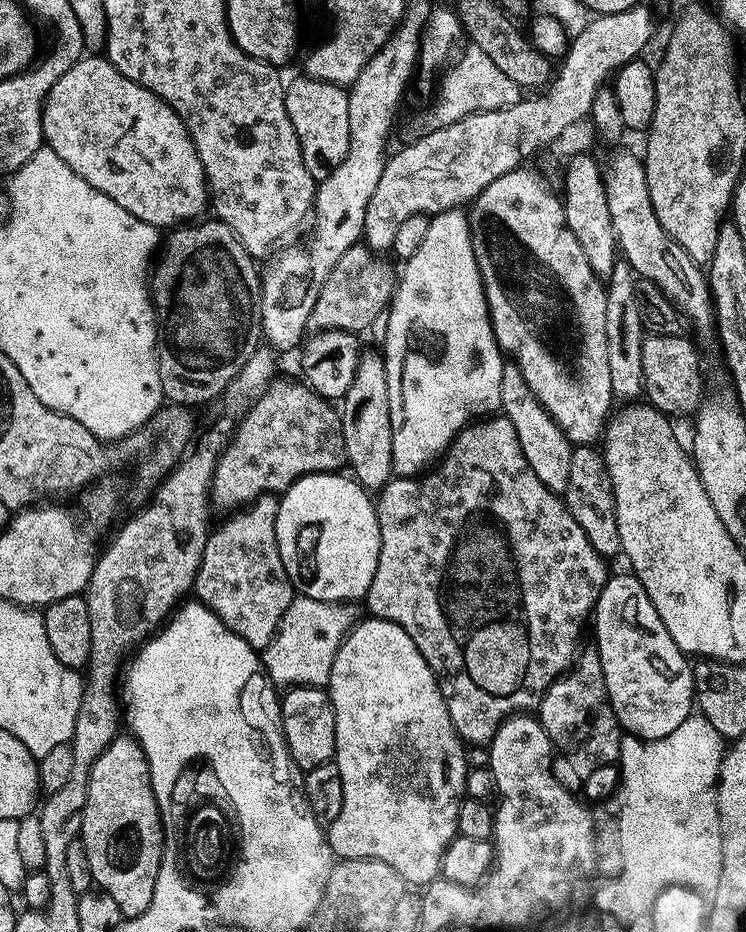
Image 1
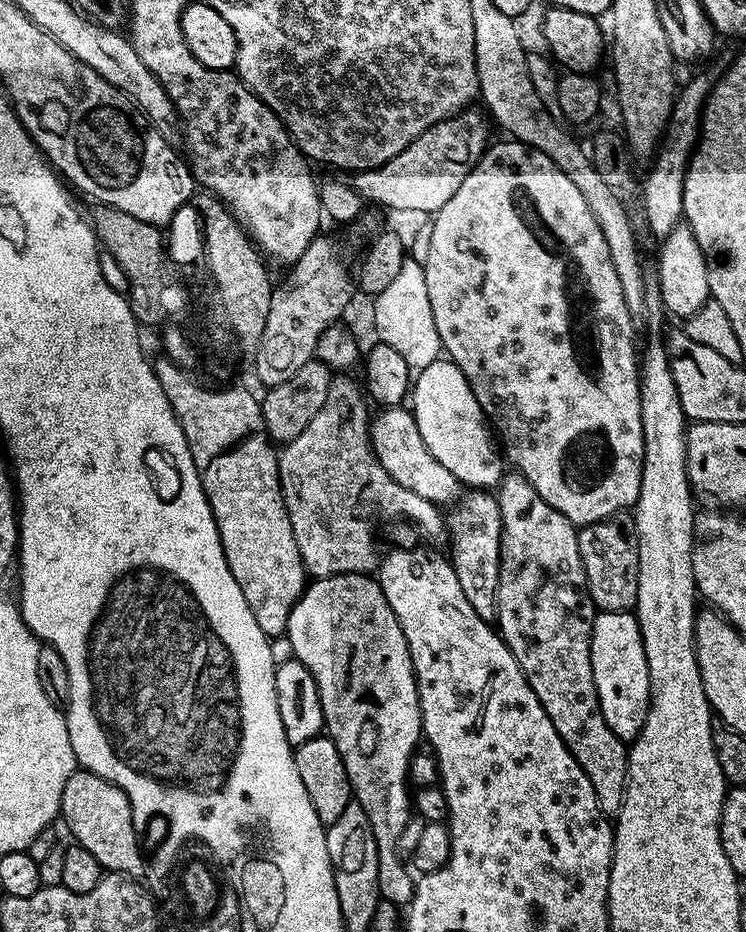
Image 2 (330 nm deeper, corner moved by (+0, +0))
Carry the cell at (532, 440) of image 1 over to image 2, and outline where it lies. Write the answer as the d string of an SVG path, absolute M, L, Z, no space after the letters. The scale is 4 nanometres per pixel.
M515 470L509 471L501 479L498 491L495 493L495 498L500 507L500 526L502 529L500 534L500 584L497 586L496 592L495 627L504 640L504 644L510 650L510 654L514 654L514 658L518 662L518 666L522 670L526 682L530 682L530 686L534 690L538 702L542 702L542 710L546 710L550 722L554 722L554 730L558 730L562 742L568 747L568 752L578 762L578 766L582 766L586 778L590 778L590 786L594 786L594 794L598 798L598 806L603 810L605 816L614 818L620 812L620 807L624 801L624 792L628 788L628 748L625 741L619 740L614 734L614 730L610 730L610 726L606 726L606 718L602 718L602 714L599 711L600 699L598 698L598 690L592 681L592 659L590 658L590 650L592 649L592 623L598 609L593 604L588 593L588 583L586 582L586 574L582 566L582 554L578 550L578 538L576 537L578 531L577 525L571 524L561 512L554 510L554 506L547 504L538 494L535 486L525 476L521 476Z

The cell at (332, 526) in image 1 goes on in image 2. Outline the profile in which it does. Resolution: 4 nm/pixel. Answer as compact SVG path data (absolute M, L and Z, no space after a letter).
M346 574L345 576L326 576L316 578L305 587L304 593L300 596L300 601L294 606L290 614L290 622L286 633L286 641L292 647L291 655L314 674L314 682L318 686L318 694L322 698L322 714L324 715L324 727L326 734L338 746L338 754L342 754L342 762L346 766L346 774L350 778L350 786L355 803L362 806L366 818L370 822L370 830L374 834L374 842L378 850L378 890L380 899L388 900L397 906L407 906L412 902L414 891L414 876L408 873L408 868L403 864L402 853L398 848L398 838L402 838L402 830L406 822L414 814L414 800L410 795L410 781L408 775L408 765L412 760L412 755L417 751L416 743L421 743L422 729L420 726L420 699L418 698L418 686L416 685L416 675L414 666L410 658L410 646L406 646L406 634L402 634L402 626L398 626L398 618L394 618L394 610L390 610L390 602L382 594L379 583L371 575Z

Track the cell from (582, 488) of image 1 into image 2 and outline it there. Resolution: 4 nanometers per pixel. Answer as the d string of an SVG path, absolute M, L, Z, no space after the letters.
M617 514L585 524L576 533L588 593L601 612L632 612L638 594L638 542L631 515Z

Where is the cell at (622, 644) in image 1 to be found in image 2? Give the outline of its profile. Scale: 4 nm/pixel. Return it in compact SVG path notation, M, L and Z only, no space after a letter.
M597 611L592 623L592 681L598 690L600 699L600 713L606 718L606 726L614 730L614 734L625 742L636 739L642 730L648 713L648 691L650 690L650 678L646 670L646 650L642 646L642 634L640 627L632 612L601 612Z

